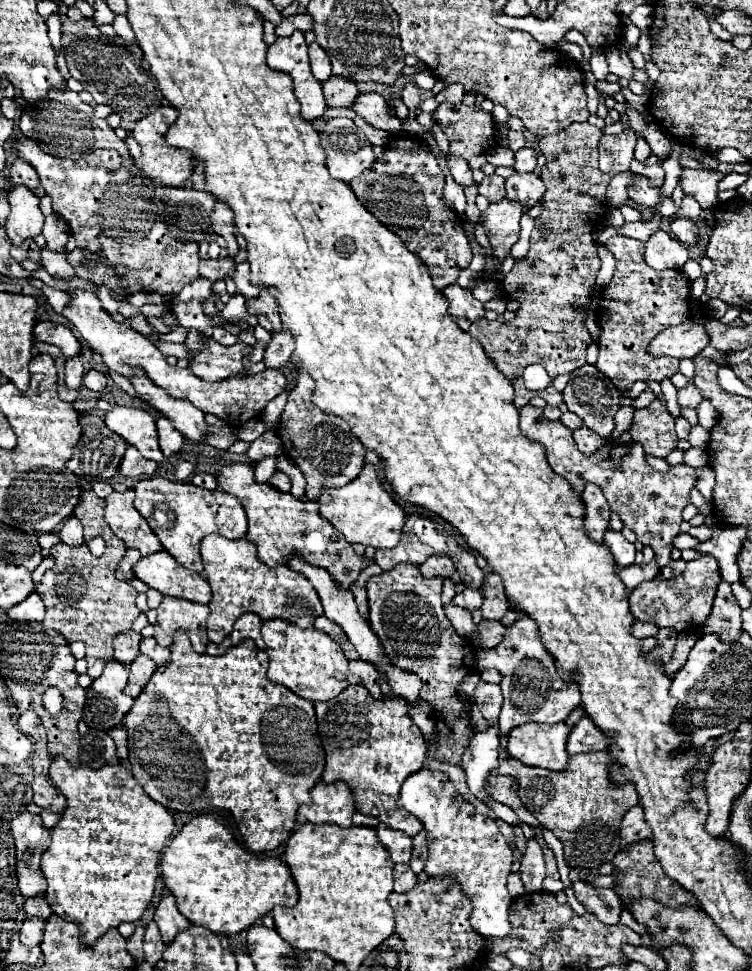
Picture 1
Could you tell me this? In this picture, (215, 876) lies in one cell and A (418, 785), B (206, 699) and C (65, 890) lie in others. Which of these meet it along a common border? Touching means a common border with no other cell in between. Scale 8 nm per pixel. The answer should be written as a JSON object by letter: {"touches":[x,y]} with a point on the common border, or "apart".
{"A":"apart","B":{"touches":[202,812]},"C":{"touches":[161,854]}}

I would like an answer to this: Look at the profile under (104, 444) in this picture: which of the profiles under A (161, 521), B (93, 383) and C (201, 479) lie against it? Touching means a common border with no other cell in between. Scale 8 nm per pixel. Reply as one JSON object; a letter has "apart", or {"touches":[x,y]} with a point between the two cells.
{"A":"apart","B":"apart","C":"apart"}

